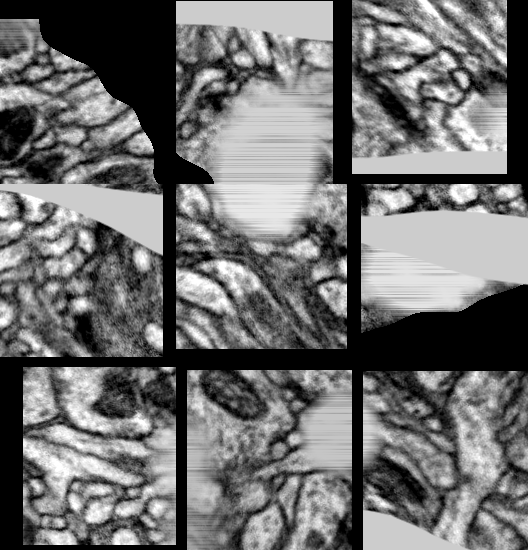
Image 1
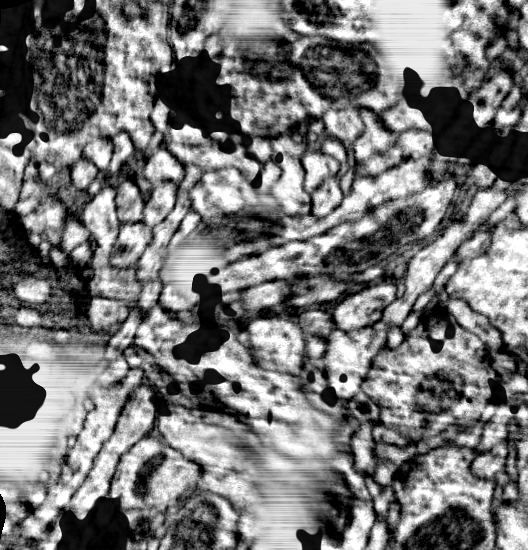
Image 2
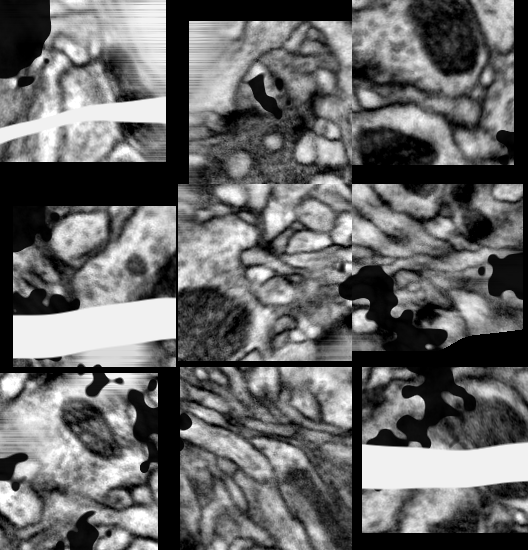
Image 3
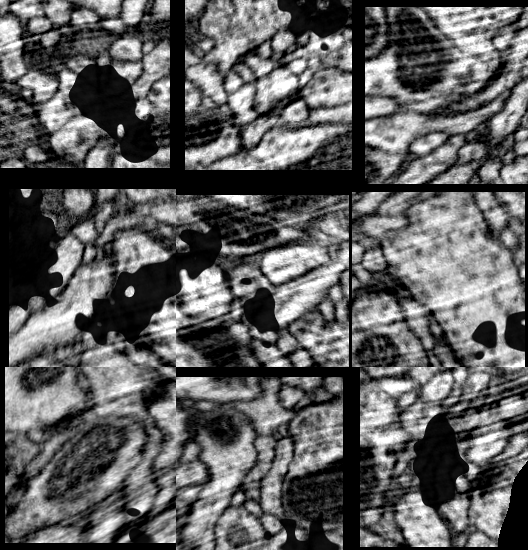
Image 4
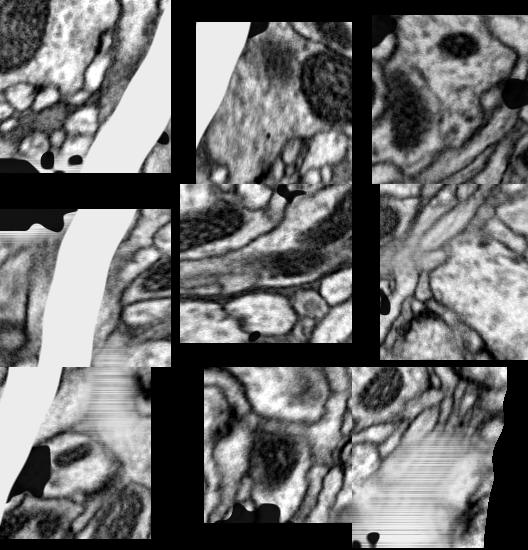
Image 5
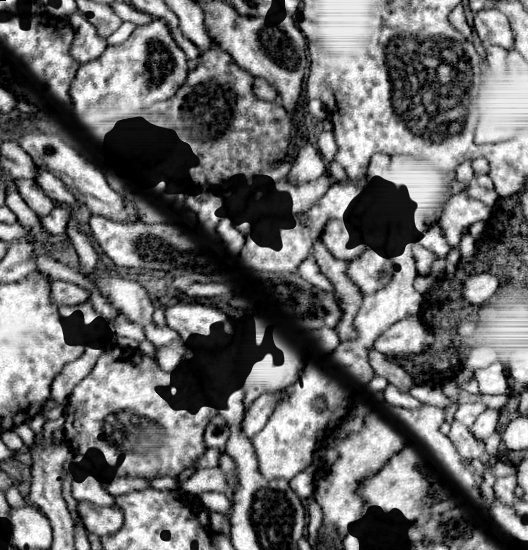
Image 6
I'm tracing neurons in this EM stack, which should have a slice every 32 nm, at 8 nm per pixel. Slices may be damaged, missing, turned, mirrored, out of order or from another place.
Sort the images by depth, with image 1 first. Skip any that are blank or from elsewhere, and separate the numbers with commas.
1, 3, 6, 2, 5, 4

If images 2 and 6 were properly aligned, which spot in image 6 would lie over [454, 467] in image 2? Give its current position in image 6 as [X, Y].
[137, 511]

